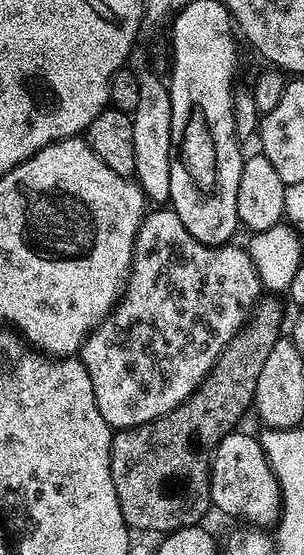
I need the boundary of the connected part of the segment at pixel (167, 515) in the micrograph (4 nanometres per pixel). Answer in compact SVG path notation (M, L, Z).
M265 297L253 308L240 333L223 349L215 365L207 373L207 377L197 386L197 391L187 397L171 413L159 417L155 421L147 421L138 427L122 427L113 436L109 468L111 481L115 481L115 497L119 497L119 509L123 513L123 521L134 532L161 531L168 533L184 527L196 527L202 522L208 511L209 501L209 465L211 456L219 441L227 437L238 426L237 423L254 406L256 385L259 373L262 372L266 358L277 339L282 338L281 322L285 319L285 311L281 308L281 299Z

